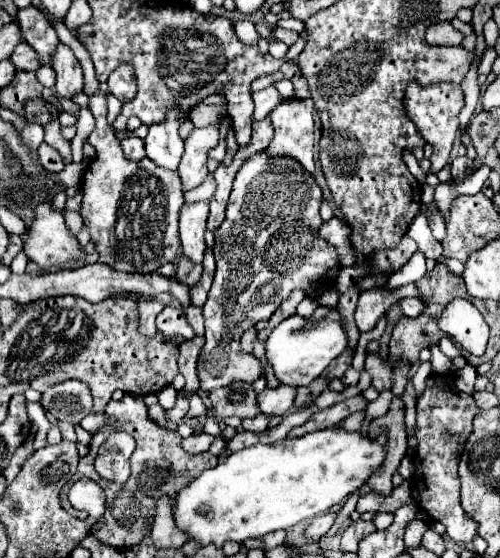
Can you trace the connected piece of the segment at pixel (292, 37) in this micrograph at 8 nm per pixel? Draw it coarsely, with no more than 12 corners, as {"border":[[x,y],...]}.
{"border":[[275,26],[273,34],[277,40],[293,46],[299,38],[297,32]]}

